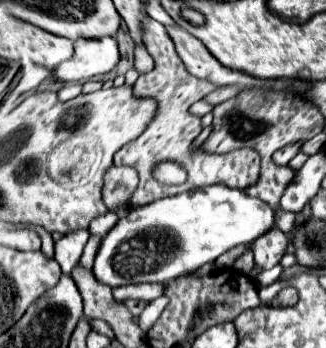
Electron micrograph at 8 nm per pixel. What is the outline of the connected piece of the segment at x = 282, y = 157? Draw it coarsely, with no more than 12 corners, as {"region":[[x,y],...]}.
{"region":[[289,144],[273,154],[277,164],[287,164],[303,146]]}

